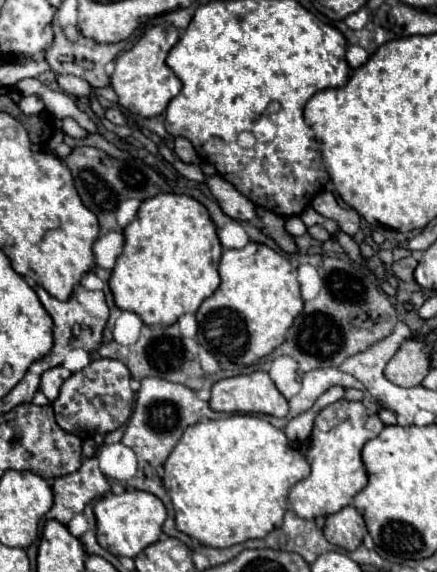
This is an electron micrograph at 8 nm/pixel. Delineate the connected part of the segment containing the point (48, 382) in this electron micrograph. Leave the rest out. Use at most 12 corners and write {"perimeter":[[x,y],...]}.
{"perimeter":[[52,367],[42,373],[40,391],[54,401],[68,369]]}

